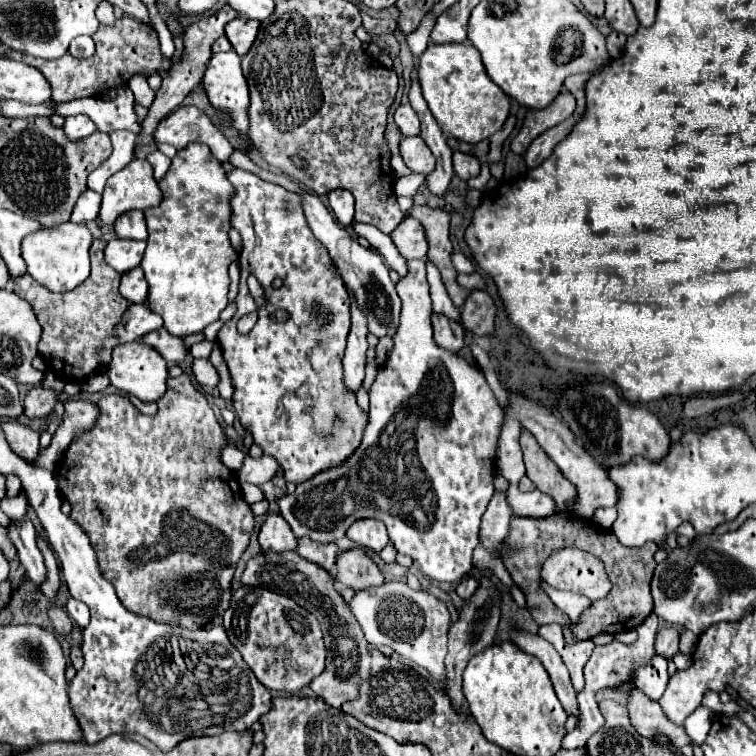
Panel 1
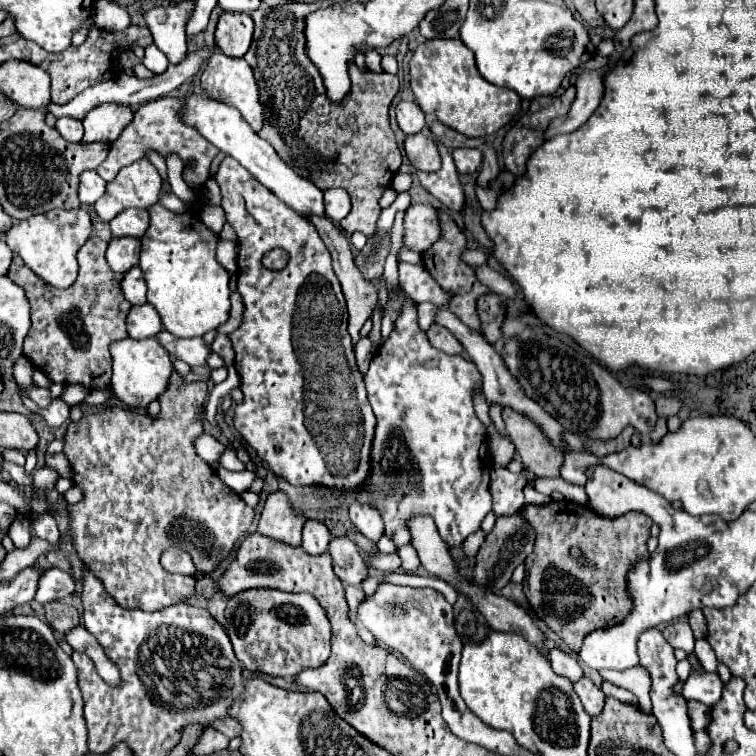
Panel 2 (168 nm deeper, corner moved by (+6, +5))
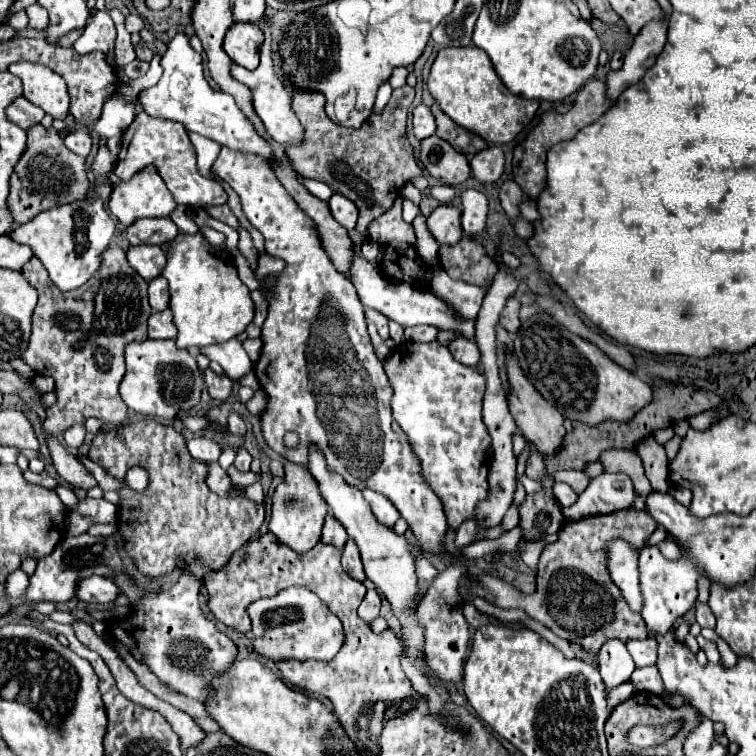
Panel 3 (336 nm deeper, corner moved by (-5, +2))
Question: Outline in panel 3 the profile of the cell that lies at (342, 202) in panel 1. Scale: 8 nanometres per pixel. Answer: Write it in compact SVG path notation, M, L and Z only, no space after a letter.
M334 193L334 195L330 197L328 205L330 205L330 211L332 211L334 219L336 219L340 225L344 225L346 229L354 229L356 219L358 219L358 209L356 209L356 205L354 205L350 199Z

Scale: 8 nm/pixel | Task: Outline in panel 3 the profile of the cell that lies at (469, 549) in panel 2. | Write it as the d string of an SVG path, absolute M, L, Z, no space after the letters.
M512 503L512 507L508 509L508 513L504 515L502 525L506 527L506 531L508 531L508 529L514 529L514 527L518 525L518 521L520 521L520 517L518 517L518 507L520 507L520 503Z

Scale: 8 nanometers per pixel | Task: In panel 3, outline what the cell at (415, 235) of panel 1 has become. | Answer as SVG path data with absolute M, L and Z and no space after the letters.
M440 205L430 213L426 223L440 245L456 245L458 239L462 237L460 209L458 207Z

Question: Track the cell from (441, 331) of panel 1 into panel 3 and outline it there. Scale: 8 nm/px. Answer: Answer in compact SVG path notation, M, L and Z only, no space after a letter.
M456 337L450 345L448 345L452 357L456 361L460 361L462 365L468 365L468 367L476 367L478 361L480 361L480 349L474 341L466 339L466 337Z

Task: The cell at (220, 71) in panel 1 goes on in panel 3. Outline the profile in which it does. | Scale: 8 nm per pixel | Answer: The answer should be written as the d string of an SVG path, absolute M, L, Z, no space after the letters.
M265 14L260 18L258 25L264 33L264 43L260 52L260 65L254 69L254 71L248 71L240 65L232 65L232 77L238 79L240 83L248 85L250 91L252 91L252 97L254 97L254 109L258 113L258 117L262 119L262 123L266 125L266 131L268 135L278 141L280 145L300 145L302 143L302 137L304 137L304 127L300 125L300 121L296 119L294 111L292 111L292 103L290 103L290 93L284 89L284 85L280 83L280 79L276 77L274 73L274 63L272 63L271 55L271 30L266 22Z

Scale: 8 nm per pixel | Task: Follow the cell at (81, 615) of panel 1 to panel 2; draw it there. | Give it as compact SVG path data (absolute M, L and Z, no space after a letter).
M45 568L39 576L39 584L37 584L37 594L35 600L45 604L45 594L47 598L55 598L55 600L63 600L65 596L69 596L75 588L73 578L57 568Z

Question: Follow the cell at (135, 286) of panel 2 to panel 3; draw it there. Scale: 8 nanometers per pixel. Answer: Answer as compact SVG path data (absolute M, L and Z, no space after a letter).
M164 277L152 279L150 287L148 287L148 295L150 295L150 307L154 311L164 311L168 307L168 281Z

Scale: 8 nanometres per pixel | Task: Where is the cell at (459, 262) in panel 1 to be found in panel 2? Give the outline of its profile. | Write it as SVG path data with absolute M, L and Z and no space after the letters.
M465 250L465 252L461 254L461 260L463 260L465 264L477 268L477 266L485 264L485 252L483 252L483 250Z

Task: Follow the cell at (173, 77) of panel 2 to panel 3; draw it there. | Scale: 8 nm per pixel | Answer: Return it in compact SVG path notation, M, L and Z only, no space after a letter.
M116 93L106 99L100 121L96 121L94 125L88 125L88 129L108 139L120 139L122 133L128 129L128 123L132 121L134 121L134 103L126 103Z

